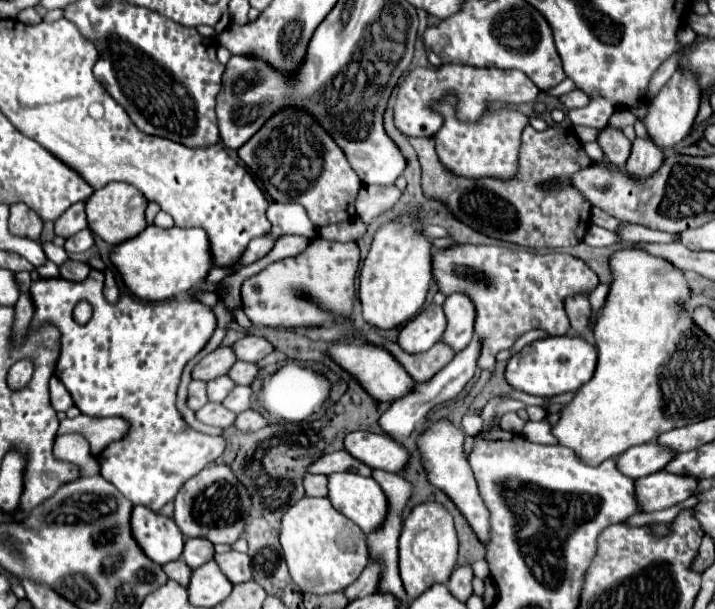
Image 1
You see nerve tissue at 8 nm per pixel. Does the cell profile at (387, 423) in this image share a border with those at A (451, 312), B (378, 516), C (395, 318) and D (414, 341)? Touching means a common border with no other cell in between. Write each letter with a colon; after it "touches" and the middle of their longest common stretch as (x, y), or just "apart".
A: touches (465, 347)
B: apart
C: apart
D: apart

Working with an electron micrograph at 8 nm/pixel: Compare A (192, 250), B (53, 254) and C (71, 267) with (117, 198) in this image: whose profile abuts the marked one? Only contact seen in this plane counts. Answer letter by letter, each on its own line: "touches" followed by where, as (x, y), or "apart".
A: touches (132, 236)
B: apart
C: apart

